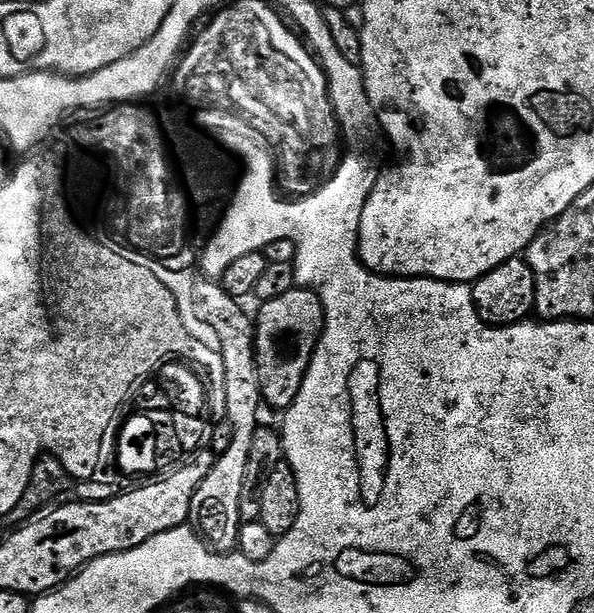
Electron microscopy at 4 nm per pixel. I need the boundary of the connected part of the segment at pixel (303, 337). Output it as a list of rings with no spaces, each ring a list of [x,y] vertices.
[[[292,289],[273,301],[262,304],[258,308],[259,316],[253,319],[255,332],[255,365],[259,378],[259,393],[264,404],[271,407],[286,409],[297,397],[301,385],[305,381],[305,373],[311,364],[311,358],[315,356],[315,344],[319,342],[321,328],[323,326],[323,306],[319,303],[319,296],[306,289]]]

